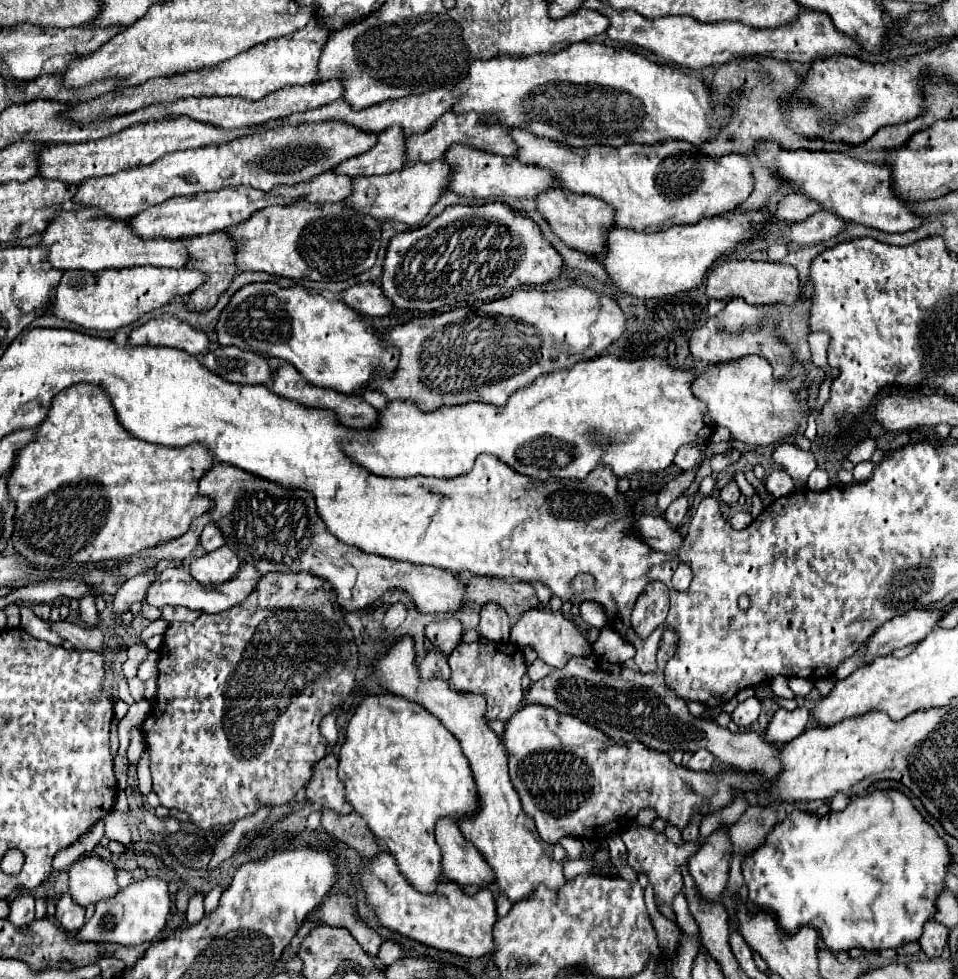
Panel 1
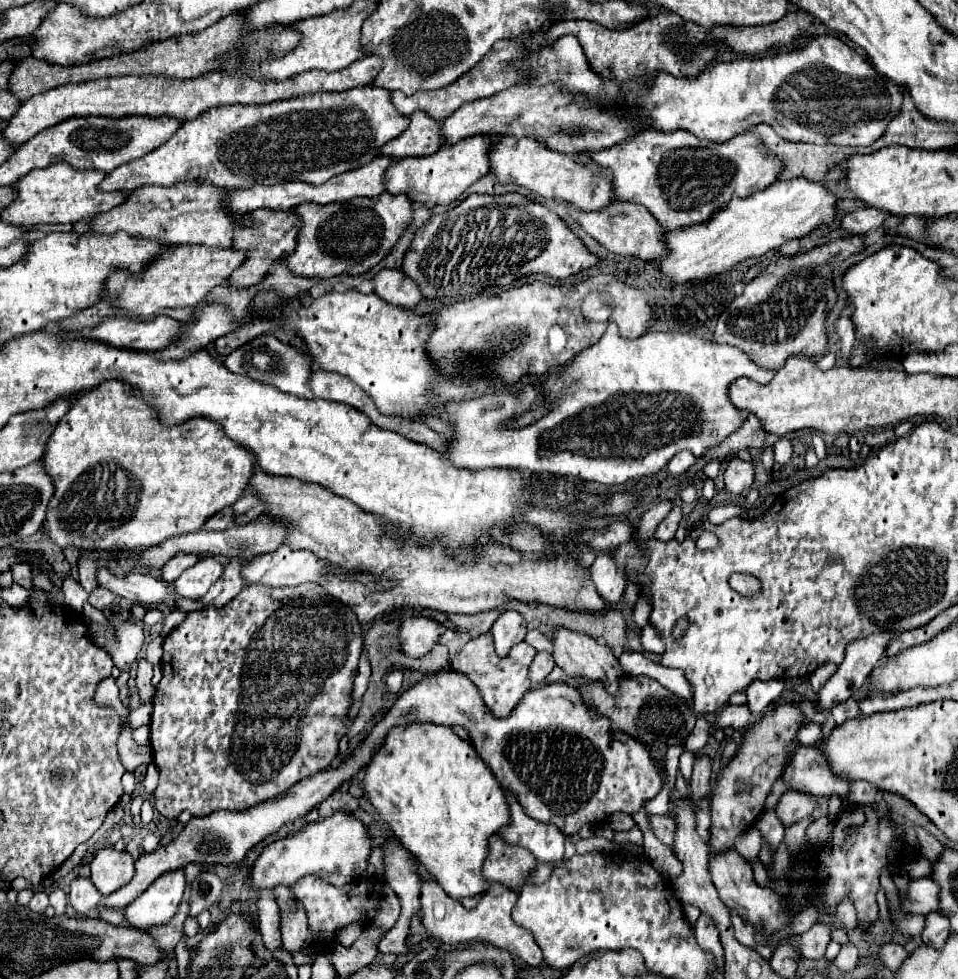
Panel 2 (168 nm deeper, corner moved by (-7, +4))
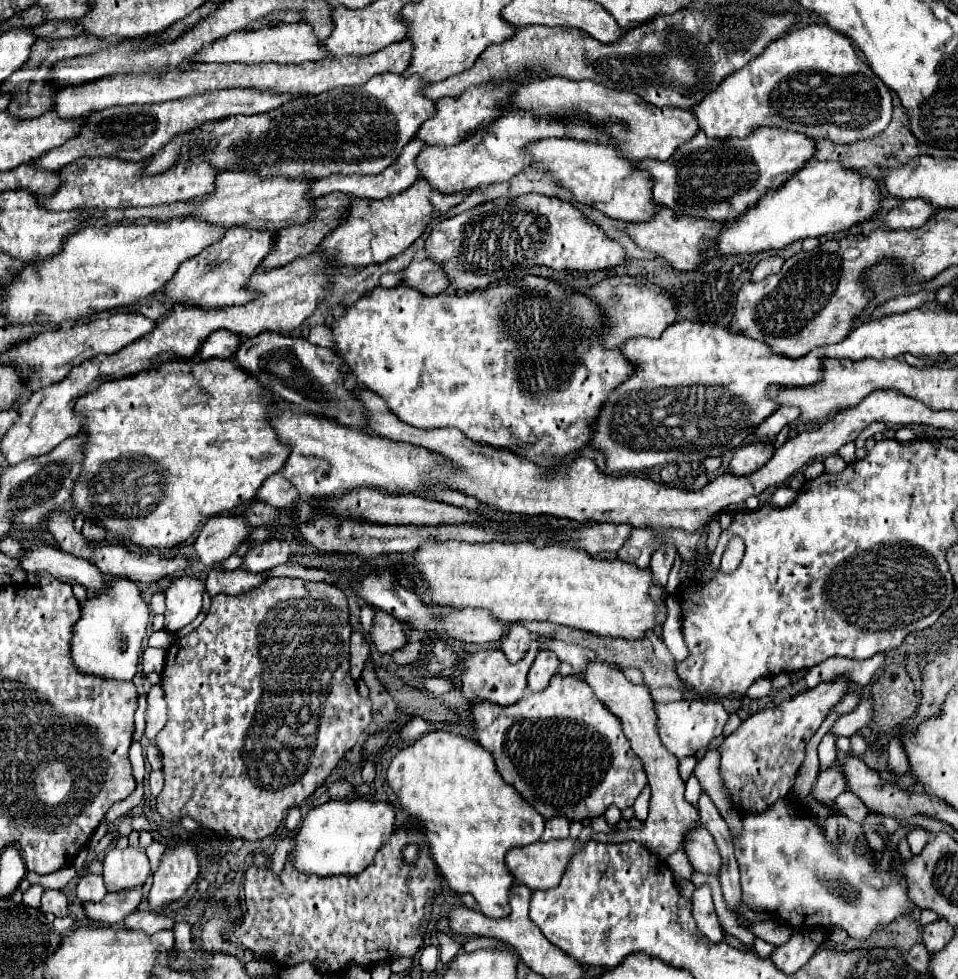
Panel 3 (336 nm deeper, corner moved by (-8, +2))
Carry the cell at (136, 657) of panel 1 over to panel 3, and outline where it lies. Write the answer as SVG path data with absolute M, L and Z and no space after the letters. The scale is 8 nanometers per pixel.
M163 590L157 591L152 596L149 607L154 614L164 614L166 606L165 606L165 593L163 592Z

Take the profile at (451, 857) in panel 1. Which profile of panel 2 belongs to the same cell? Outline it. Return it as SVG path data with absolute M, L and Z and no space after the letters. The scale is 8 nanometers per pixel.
M499 835L489 839L489 855L483 865L483 875L489 883L499 881L511 889L521 889L537 869L537 859L527 849L507 845Z

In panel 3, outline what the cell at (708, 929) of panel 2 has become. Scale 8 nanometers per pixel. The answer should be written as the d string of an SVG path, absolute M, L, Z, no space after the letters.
M698 887L692 895L692 915L698 925L698 931L712 943L720 943L724 939L718 915L714 911L710 887Z

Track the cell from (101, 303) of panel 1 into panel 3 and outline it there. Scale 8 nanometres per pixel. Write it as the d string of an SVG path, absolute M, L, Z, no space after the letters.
M228 229L226 235L206 247L196 257L184 261L176 275L166 283L164 299L172 305L182 303L186 307L200 307L212 309L220 305L244 305L254 295L250 295L244 285L248 277L256 271L260 261L270 253L274 241L274 231L260 231L260 229Z

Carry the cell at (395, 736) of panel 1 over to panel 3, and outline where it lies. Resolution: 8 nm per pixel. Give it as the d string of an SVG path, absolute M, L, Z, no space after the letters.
M432 731L402 747L394 755L386 771L386 783L398 797L398 803L408 813L408 817L420 821L420 831L430 845L432 857L446 885L454 893L474 895L480 911L486 917L508 915L508 889L514 885L514 881L506 869L504 855L512 847L536 843L544 829L544 817L532 811L532 807L508 787L500 773L496 773L492 755L474 739L466 739L446 731Z

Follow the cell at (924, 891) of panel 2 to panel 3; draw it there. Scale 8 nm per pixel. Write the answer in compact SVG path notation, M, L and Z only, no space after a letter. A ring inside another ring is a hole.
M780 799L772 805L772 809L768 809L768 813L742 817L744 829L740 839L734 841L734 849L740 867L744 903L752 911L776 913L792 927L842 927L852 939L868 939L878 927L884 927L902 913L912 911L914 903L908 897L908 883L900 873L876 873L870 859L856 855L852 845L840 845L834 853L824 839L824 829L820 829L814 821L798 821L794 815L794 807L786 799ZM844 887L852 889L848 897L844 897Z

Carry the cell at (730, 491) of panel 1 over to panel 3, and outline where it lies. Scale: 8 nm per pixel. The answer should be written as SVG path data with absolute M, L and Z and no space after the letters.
M754 441L750 445L744 445L734 451L734 457L730 461L730 473L736 477L750 475L758 471L774 453L774 447L770 441Z

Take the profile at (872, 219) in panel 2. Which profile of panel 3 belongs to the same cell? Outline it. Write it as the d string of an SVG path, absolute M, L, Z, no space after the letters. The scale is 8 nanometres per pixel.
M904 201L900 207L890 209L884 215L884 225L888 225L890 229L912 229L916 225L922 225L924 221L928 221L928 217L932 213L936 213L936 209L932 209L932 205L926 205L928 201Z

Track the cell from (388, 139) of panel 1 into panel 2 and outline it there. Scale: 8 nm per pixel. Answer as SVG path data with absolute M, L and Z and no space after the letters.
M415 111L411 115L411 125L405 133L401 133L397 139L389 141L381 153L393 155L397 159L403 157L423 157L433 155L441 145L445 143L441 121L431 119L425 111Z

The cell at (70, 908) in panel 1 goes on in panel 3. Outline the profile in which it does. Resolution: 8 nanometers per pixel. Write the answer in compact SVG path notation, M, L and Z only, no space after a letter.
M86 873L80 877L78 887L76 887L76 897L84 903L84 901L100 901L106 895L106 887L104 887L104 879L100 875L92 875Z

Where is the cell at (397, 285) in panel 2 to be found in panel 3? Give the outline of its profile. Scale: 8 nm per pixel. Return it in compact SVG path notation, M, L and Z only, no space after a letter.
M424 259L424 261L412 261L406 269L402 269L402 285L414 287L420 293L436 295L438 291L448 289L448 279L438 267L438 263Z

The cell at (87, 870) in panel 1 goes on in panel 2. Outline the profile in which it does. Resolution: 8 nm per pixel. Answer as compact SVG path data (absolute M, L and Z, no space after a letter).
M113 847L99 849L91 861L91 879L101 895L111 895L119 887L127 885L135 875L135 859L127 851L115 851Z

